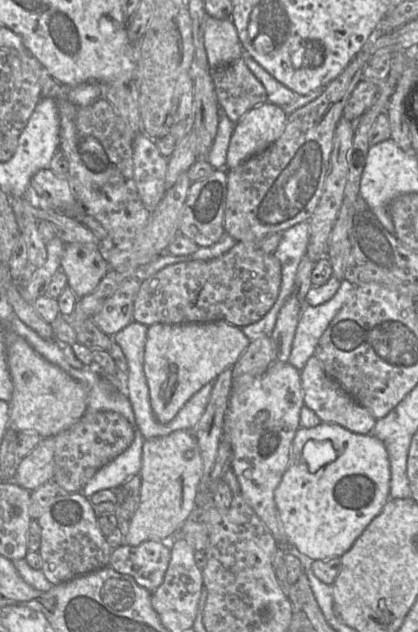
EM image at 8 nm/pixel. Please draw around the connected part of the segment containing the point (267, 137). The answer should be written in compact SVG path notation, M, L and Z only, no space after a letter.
M258 105L236 123L227 151L225 169L230 170L264 151L284 132L287 114L277 105Z

